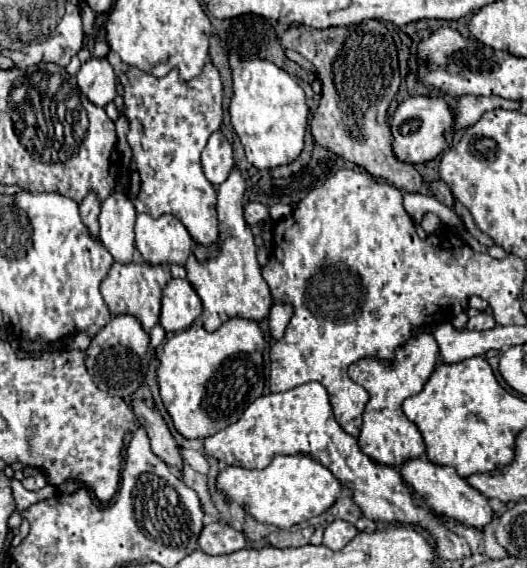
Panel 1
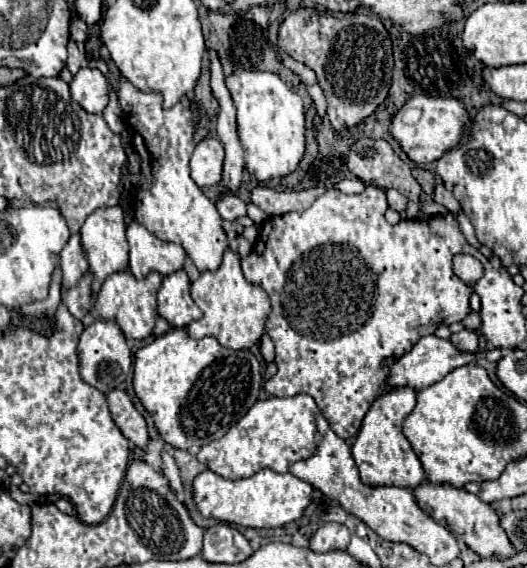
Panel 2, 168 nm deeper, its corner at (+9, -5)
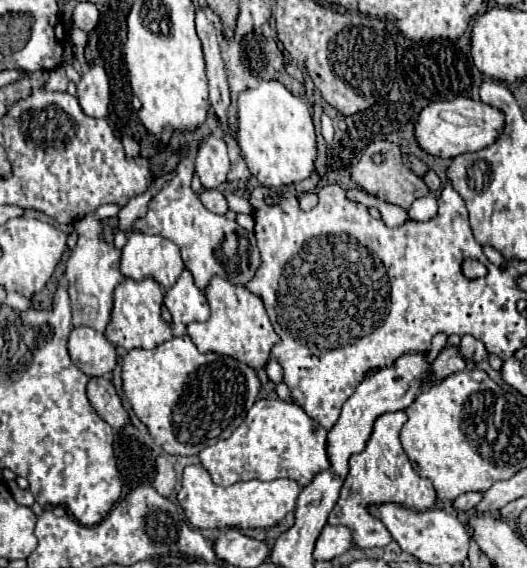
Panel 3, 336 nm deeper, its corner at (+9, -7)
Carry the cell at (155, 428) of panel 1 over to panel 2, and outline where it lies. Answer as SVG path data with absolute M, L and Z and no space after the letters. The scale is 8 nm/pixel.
M112 390L106 394L110 416L114 418L118 430L134 442L138 448L144 448L148 442L148 430L146 420L140 416L140 412L134 408L130 396L122 390Z

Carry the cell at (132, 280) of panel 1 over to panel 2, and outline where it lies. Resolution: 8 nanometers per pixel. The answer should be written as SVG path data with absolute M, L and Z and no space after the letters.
M130 270L116 272L104 280L102 290L96 296L94 310L100 316L100 320L104 320L104 322L116 320L116 324L122 328L122 332L128 340L146 340L152 336L152 328L154 328L154 322L158 318L156 294L160 290L160 284L162 284L162 276L158 272L150 272L142 280L134 278Z

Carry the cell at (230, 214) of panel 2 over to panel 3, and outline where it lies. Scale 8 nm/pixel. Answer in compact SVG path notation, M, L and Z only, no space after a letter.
M204 190L200 194L200 200L210 212L216 212L216 214L226 214L228 212L228 202L226 202L226 198L220 190Z

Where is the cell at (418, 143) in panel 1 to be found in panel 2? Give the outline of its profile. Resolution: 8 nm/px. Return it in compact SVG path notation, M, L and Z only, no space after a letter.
M414 96L394 116L390 132L400 142L402 150L408 154L410 160L414 160L416 164L428 164L438 160L444 152L456 148L464 136L464 130L468 130L470 126L472 120L462 100Z

